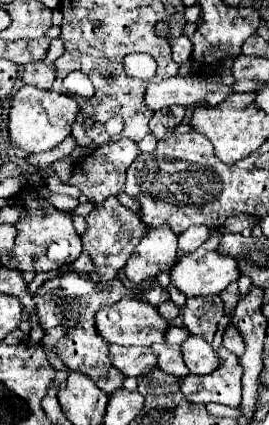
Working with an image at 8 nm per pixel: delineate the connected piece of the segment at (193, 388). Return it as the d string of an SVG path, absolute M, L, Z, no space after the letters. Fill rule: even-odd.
M220 347L218 349L218 355L220 355L220 367L214 371L214 373L208 373L208 375L188 375L186 379L181 382L181 391L184 391L186 399L192 401L192 403L202 403L202 405L208 405L208 403L222 403L222 405L228 405L232 409L238 409L240 407L240 401L242 401L242 365L238 365L238 357L234 353L230 353L228 349Z

